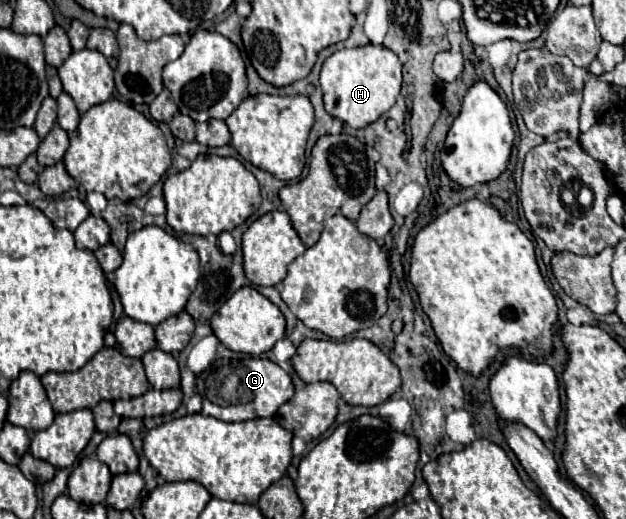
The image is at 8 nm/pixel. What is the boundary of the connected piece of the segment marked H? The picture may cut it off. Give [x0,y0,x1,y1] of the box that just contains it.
[320,45,402,129]

